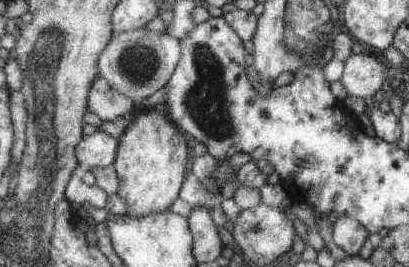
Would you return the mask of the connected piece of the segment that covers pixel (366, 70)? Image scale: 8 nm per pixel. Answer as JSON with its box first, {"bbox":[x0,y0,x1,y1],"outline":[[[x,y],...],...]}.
{"bbox":[339,52,387,100],"outline":[[[364,52],[351,54],[344,61],[339,83],[348,96],[364,100],[381,95],[381,85],[386,77],[387,67]]]}

